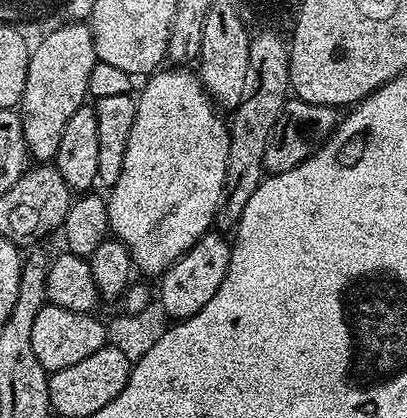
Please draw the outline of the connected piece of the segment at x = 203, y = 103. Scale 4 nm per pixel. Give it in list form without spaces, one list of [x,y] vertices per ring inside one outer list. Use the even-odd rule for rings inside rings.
[[[190,68],[166,69],[149,75],[142,95],[137,95],[136,120],[132,120],[132,136],[128,136],[124,168],[120,168],[120,180],[109,187],[106,198],[110,234],[128,248],[139,275],[165,274],[173,262],[180,260],[180,256],[184,256],[184,252],[188,252],[188,248],[211,229],[222,202],[228,164],[230,127],[210,101],[201,78]]]

